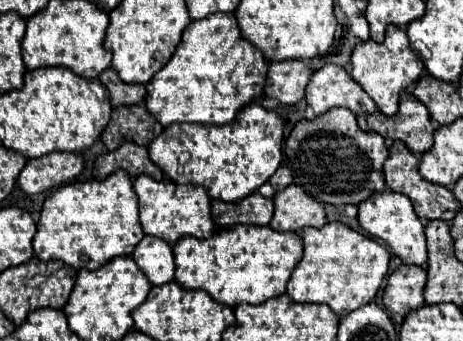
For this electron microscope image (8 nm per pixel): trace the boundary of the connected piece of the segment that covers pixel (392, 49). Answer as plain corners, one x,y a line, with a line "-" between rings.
387,27
387,35
383,39
383,43
375,43
373,39
367,39
367,41
359,41
355,47
353,47
353,53
351,53
351,77
365,89
365,93
375,101
377,109
385,115
395,115
397,113
397,105
399,105
399,93
403,89
407,89
411,83
415,83
423,73
423,63
421,59
411,51
409,47
409,39
405,35
405,31
401,27

